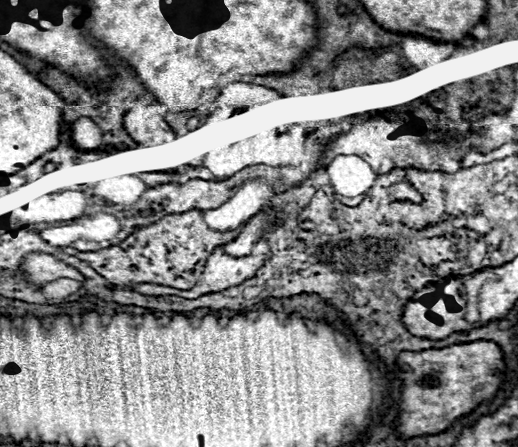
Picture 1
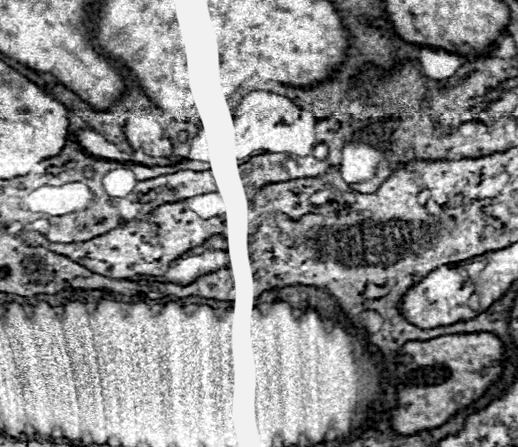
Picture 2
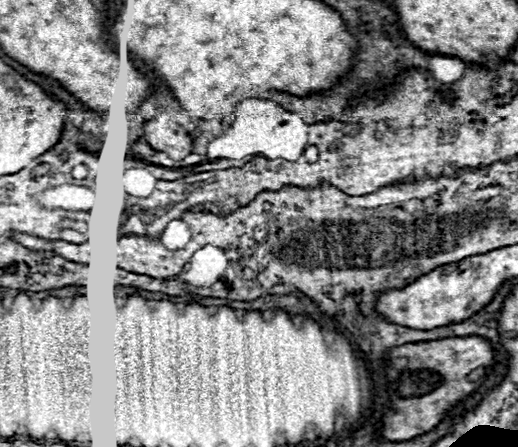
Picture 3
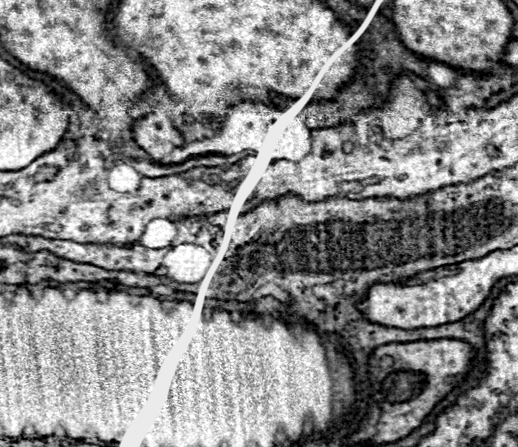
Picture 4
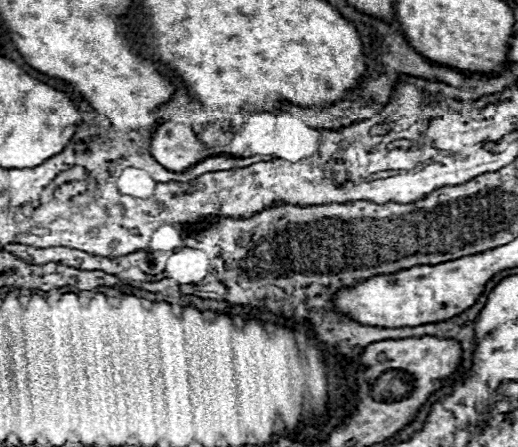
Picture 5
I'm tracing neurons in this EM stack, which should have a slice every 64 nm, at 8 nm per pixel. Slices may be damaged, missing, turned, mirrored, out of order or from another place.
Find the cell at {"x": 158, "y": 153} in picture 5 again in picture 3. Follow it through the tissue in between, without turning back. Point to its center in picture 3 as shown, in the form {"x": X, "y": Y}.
{"x": 168, "y": 136}

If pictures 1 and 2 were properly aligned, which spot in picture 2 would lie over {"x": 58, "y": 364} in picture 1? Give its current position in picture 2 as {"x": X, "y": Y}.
{"x": 44, "y": 356}

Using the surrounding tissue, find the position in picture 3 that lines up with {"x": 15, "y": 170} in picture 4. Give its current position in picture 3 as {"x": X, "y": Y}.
{"x": 10, "y": 173}

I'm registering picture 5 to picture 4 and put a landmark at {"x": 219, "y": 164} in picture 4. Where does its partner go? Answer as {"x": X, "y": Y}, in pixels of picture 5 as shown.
{"x": 225, "y": 167}

